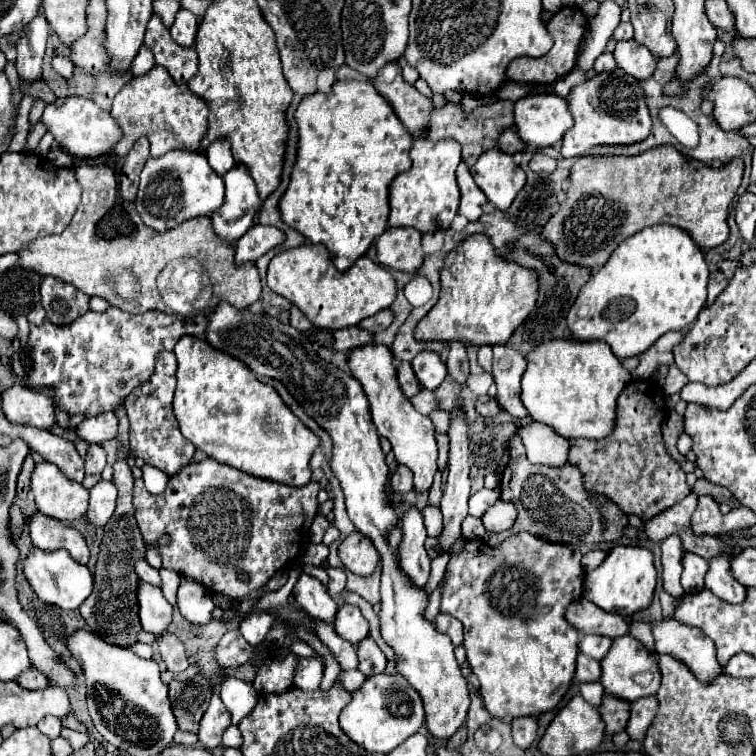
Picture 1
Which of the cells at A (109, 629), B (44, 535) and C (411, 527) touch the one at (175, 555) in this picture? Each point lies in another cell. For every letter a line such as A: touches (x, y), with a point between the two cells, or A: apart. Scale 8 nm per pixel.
A: touches (133, 512)
B: apart
C: apart

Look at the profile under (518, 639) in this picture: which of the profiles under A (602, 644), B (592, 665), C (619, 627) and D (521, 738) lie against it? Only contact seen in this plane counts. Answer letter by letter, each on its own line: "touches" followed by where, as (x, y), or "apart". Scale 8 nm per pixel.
A: touches (578, 643)
B: touches (575, 666)
C: touches (568, 620)
D: touches (524, 716)

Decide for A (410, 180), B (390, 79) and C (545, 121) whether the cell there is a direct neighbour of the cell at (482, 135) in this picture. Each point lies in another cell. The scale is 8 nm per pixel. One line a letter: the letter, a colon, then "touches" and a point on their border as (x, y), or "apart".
A: touches (446, 138)
B: touches (429, 120)
C: touches (513, 114)

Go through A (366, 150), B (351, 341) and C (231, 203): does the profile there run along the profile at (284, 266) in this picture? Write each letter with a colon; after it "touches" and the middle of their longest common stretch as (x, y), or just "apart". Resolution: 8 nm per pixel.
A: touches (330, 256)
B: touches (345, 327)
C: apart

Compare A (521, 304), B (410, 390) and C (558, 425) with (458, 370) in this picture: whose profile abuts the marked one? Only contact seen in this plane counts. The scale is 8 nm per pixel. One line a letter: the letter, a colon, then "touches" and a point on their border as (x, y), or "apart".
A: touches (458, 340)
B: apart
C: apart

